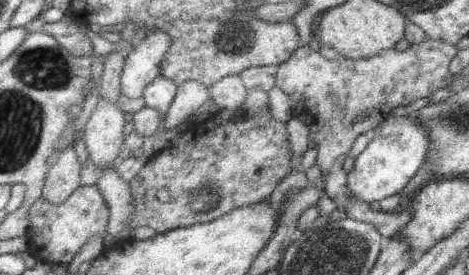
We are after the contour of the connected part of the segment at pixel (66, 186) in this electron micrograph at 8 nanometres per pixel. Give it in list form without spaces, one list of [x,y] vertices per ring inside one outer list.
[[[73,147],[65,149],[48,169],[43,197],[50,203],[62,204],[82,186],[82,162]]]

